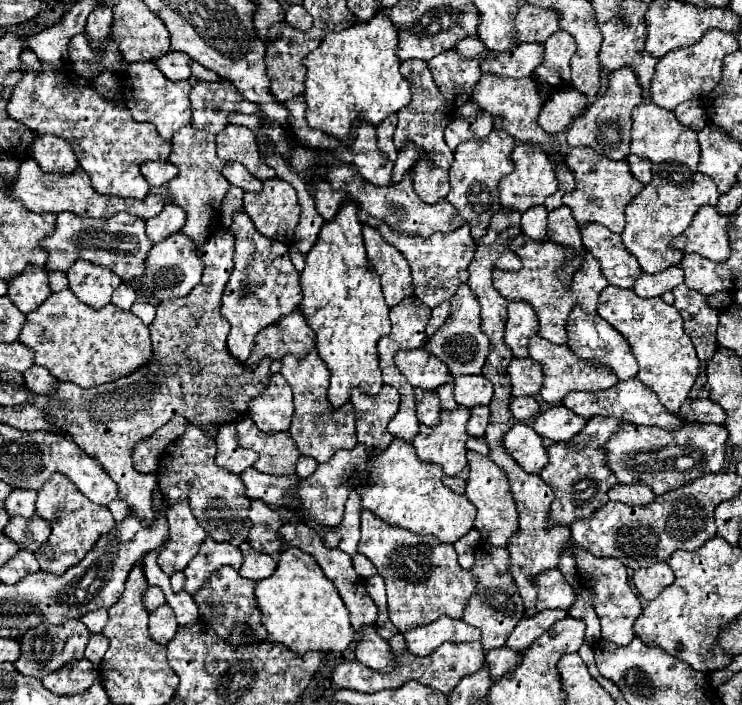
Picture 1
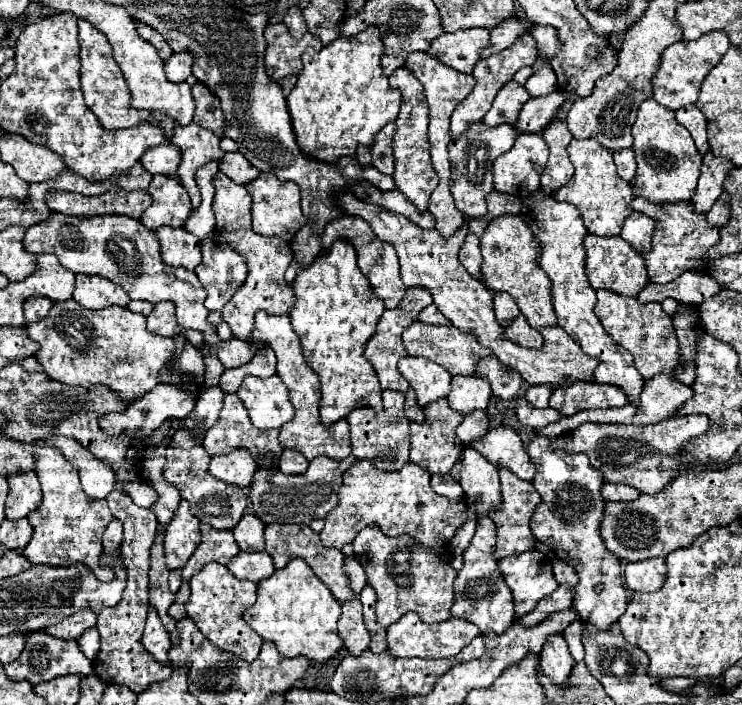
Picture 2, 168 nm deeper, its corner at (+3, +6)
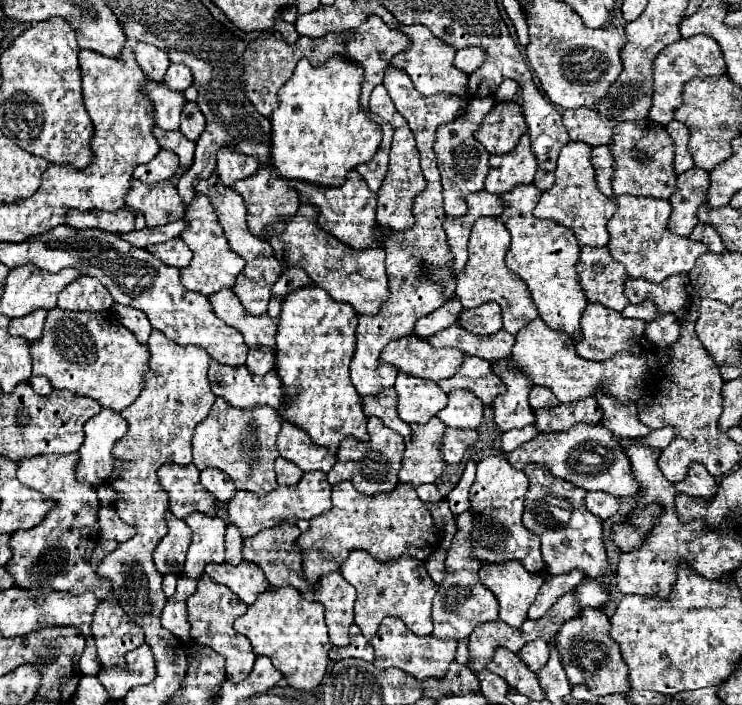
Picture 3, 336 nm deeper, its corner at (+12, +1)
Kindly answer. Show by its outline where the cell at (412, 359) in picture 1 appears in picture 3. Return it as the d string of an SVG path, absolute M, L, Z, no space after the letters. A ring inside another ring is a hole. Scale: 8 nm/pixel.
M402 371L396 377L394 389L398 393L398 415L406 423L428 423L448 403L440 385L430 379L404 375Z

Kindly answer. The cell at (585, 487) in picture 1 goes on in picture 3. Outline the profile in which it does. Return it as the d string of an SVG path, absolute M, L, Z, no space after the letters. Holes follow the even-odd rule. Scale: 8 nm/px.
M530 463L522 471L530 481L530 487L526 491L522 523L526 529L530 529L542 539L542 559L546 565L544 569L550 575L564 575L572 569L580 569L584 571L584 579L600 581L604 589L610 593L612 569L602 543L602 521L592 517L590 511L586 511L586 491L582 487L568 483L566 479L554 479L554 475L548 475L548 471L544 471L544 467L540 465L534 465L532 469Z

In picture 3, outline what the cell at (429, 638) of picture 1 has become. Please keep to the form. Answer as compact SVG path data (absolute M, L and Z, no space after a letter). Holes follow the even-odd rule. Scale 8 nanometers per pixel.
M386 617L380 623L378 633L370 639L370 645L374 647L374 653L376 653L376 659L374 659L376 669L396 667L418 679L426 679L426 677L444 677L446 675L448 665L454 661L458 641L436 639L434 635L424 635L424 637L414 635L412 631L408 631L408 627L404 625L402 619Z

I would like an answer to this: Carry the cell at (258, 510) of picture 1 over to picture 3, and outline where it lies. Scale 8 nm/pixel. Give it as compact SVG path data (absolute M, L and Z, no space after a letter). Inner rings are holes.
M230 525L226 529L226 563L238 565L242 561L244 561L244 557L242 557L242 535L240 535L240 529Z

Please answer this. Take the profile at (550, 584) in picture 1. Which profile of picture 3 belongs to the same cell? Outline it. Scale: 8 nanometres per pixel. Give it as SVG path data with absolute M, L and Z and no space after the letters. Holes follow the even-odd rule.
M508 561L490 565L484 563L480 567L480 581L496 595L500 605L500 619L518 629L528 617L528 607L536 599L544 577L524 571L522 563Z

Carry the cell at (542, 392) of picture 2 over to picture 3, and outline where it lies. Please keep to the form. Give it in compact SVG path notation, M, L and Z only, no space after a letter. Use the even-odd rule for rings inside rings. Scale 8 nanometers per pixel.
M532 387L530 391L530 407L536 409L546 409L546 407L556 407L560 401L552 395L552 391L548 387Z

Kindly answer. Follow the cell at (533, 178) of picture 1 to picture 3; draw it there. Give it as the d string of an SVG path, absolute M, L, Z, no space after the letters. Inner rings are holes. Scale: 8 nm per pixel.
M522 135L514 151L506 155L490 155L490 171L486 177L486 191L502 195L512 191L516 185L526 185L534 181L538 171L536 157L530 151L530 137Z

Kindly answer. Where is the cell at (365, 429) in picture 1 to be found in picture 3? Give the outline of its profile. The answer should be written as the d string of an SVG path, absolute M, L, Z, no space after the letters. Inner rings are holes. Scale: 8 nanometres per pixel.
M370 417L368 419L368 433L370 439L368 441L358 441L352 439L348 435L348 439L342 439L340 447L338 447L338 461L332 467L332 471L328 473L328 483L340 483L340 481L354 481L358 479L358 483L366 483L372 485L374 491L366 491L366 493L384 493L384 491L392 491L398 483L398 469L400 469L400 461L402 461L402 453L404 453L404 439L384 427L380 423L380 419Z

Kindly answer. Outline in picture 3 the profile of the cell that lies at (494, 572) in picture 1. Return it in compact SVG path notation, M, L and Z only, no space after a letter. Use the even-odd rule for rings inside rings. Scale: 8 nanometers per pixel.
M464 511L462 515L456 517L458 531L452 539L452 545L446 557L448 577L440 583L438 593L434 597L434 607L432 607L432 619L434 619L432 635L440 639L464 639L478 625L498 619L498 601L492 595L492 591L486 589L478 579L478 569L482 567L482 563L480 559L472 559L472 537L470 537L472 523L474 523L474 515L470 511Z

